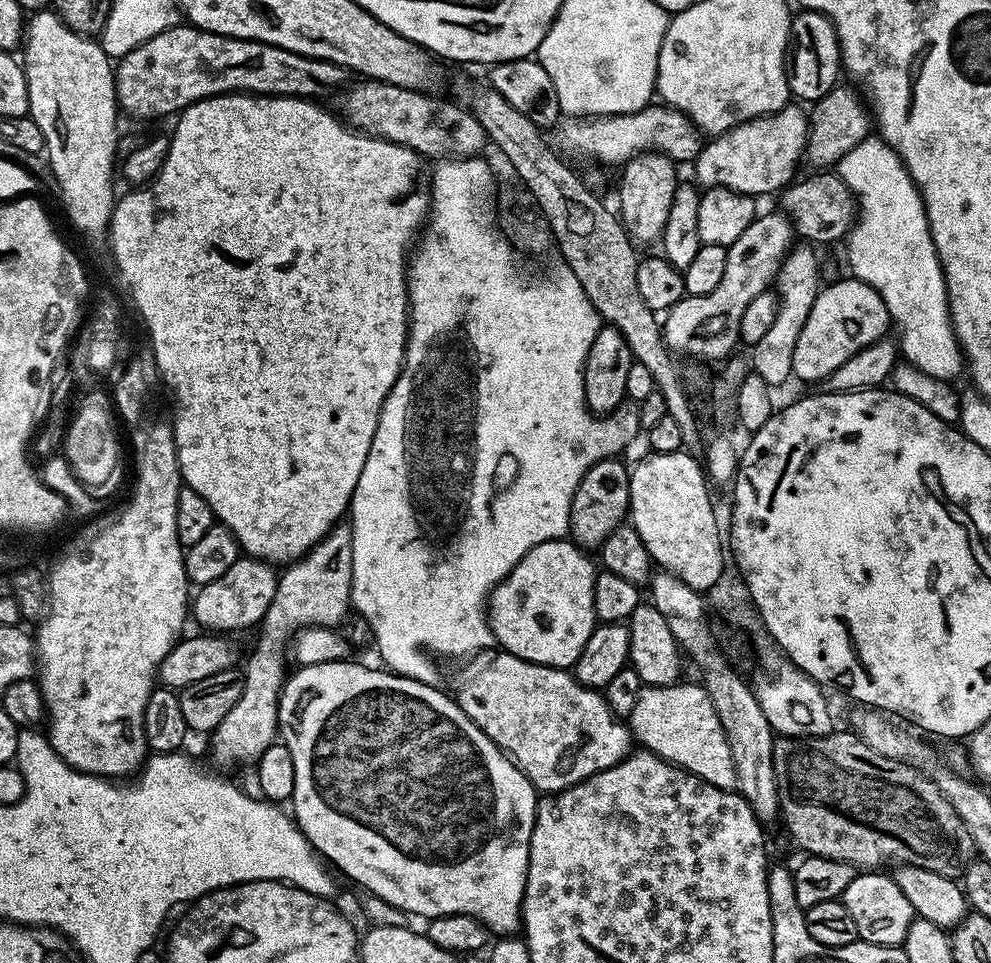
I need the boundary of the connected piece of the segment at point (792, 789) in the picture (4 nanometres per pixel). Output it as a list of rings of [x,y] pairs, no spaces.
[[[833,730],[829,736],[776,736],[772,757],[774,758],[774,778],[778,790],[778,802],[780,803],[779,819],[784,820],[789,834],[792,835],[793,842],[801,848],[801,853],[821,856],[827,860],[846,862],[852,864],[858,870],[876,870],[884,866],[880,864],[886,863],[887,860],[896,860],[897,865],[922,866],[922,870],[930,870],[934,874],[942,874],[953,878],[959,877],[964,869],[972,863],[974,849],[970,834],[966,830],[962,818],[958,818],[954,806],[950,806],[950,802],[942,794],[942,790],[938,790],[936,783],[923,775],[919,768],[913,768],[911,764],[903,764],[901,760],[886,758],[882,754],[870,750],[870,746],[866,746],[866,742],[862,742],[855,732]]]

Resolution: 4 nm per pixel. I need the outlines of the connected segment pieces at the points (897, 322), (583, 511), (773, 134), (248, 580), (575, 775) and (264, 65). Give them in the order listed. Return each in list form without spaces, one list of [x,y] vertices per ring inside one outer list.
[[[869,134],[865,140],[858,142],[858,146],[854,146],[854,150],[840,159],[838,175],[842,182],[846,182],[846,186],[850,186],[858,209],[856,222],[846,237],[851,275],[866,282],[866,286],[878,290],[882,302],[886,302],[889,321],[900,331],[899,355],[932,378],[955,381],[955,376],[959,372],[963,373],[966,368],[964,352],[952,325],[946,278],[940,265],[938,250],[934,246],[934,238],[930,234],[924,199],[920,197],[916,183],[910,178],[902,158],[879,134]]]
[[[620,458],[599,460],[597,464],[590,466],[590,470],[586,470],[586,474],[582,474],[582,482],[578,486],[570,506],[568,530],[571,539],[585,550],[599,549],[600,544],[606,542],[606,538],[610,538],[613,530],[618,525],[625,523],[626,517],[629,515],[628,503],[630,502],[630,478],[632,473],[629,465],[624,465],[622,461],[623,459]]]
[[[789,106],[769,116],[755,116],[721,136],[711,137],[696,155],[695,183],[704,190],[729,188],[753,198],[761,198],[767,192],[779,193],[797,175],[796,167],[805,159],[809,123],[807,111]]]
[[[241,558],[214,582],[206,582],[195,589],[190,600],[190,616],[201,624],[201,629],[214,634],[226,634],[242,628],[253,628],[263,621],[270,602],[274,602],[278,572],[267,560]]]
[[[503,650],[475,653],[465,664],[456,676],[456,705],[512,757],[537,793],[566,790],[633,751],[629,725],[604,701],[603,691],[582,686],[571,671],[526,662]]]
[[[187,22],[162,30],[130,50],[118,60],[114,71],[119,111],[129,112],[140,120],[179,113],[211,96],[251,94],[324,98],[320,96],[343,89],[350,80],[348,69],[334,62],[294,54],[294,50],[282,50],[282,46],[266,42],[214,34],[193,28]]]

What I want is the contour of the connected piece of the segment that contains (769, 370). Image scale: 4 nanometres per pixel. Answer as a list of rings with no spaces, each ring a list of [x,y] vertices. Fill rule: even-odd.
[[[793,247],[784,257],[774,279],[774,291],[778,297],[774,322],[770,325],[770,330],[766,330],[765,336],[750,348],[751,371],[756,372],[758,378],[762,378],[762,382],[769,386],[784,384],[793,379],[794,346],[798,346],[798,334],[802,334],[802,326],[806,326],[810,306],[814,306],[814,298],[822,284],[820,264],[811,252],[813,249],[808,248]]]

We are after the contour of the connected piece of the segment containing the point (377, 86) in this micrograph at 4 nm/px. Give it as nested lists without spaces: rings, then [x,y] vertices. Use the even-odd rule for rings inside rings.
[[[363,79],[345,87],[335,97],[335,111],[341,120],[366,136],[389,140],[414,150],[425,158],[445,160],[470,160],[481,155],[486,145],[484,127],[459,103],[451,99],[439,100],[428,92],[406,90],[402,86],[387,84],[381,80]],[[341,95],[341,96],[340,96]],[[340,96],[340,97],[339,97]],[[452,103],[452,104],[451,104]]]

